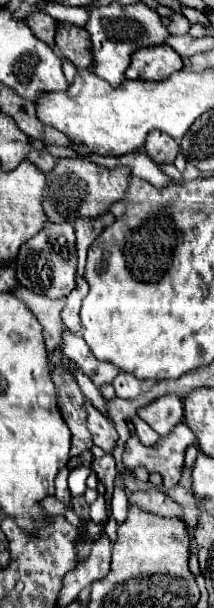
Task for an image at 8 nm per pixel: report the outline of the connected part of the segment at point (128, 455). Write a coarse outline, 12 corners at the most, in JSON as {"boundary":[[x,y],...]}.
{"boundary":[[179,422],[155,446],[131,432],[123,464],[159,472],[163,486],[181,478],[183,456],[195,434]]}

